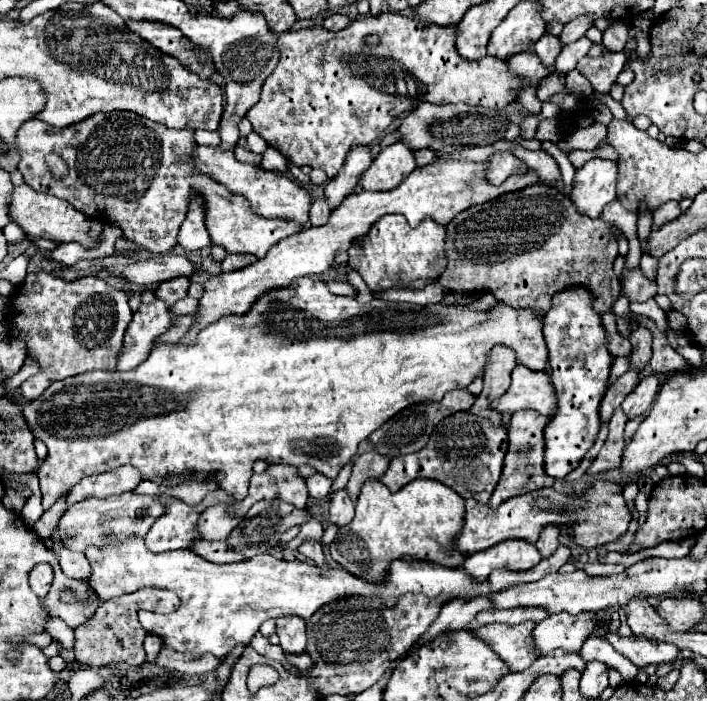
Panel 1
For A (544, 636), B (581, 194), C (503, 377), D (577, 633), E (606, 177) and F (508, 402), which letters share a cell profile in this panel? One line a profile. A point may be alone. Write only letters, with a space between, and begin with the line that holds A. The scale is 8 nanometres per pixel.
A D
B E
C
F

